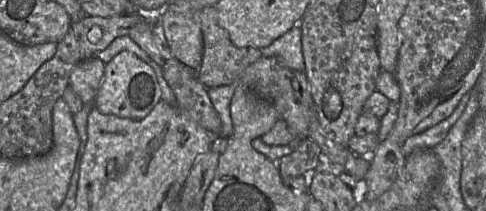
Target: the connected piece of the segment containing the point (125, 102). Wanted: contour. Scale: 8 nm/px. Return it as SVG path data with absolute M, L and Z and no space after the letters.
M120 52L105 64L94 107L102 114L141 120L162 100L161 88L153 69L131 52Z

